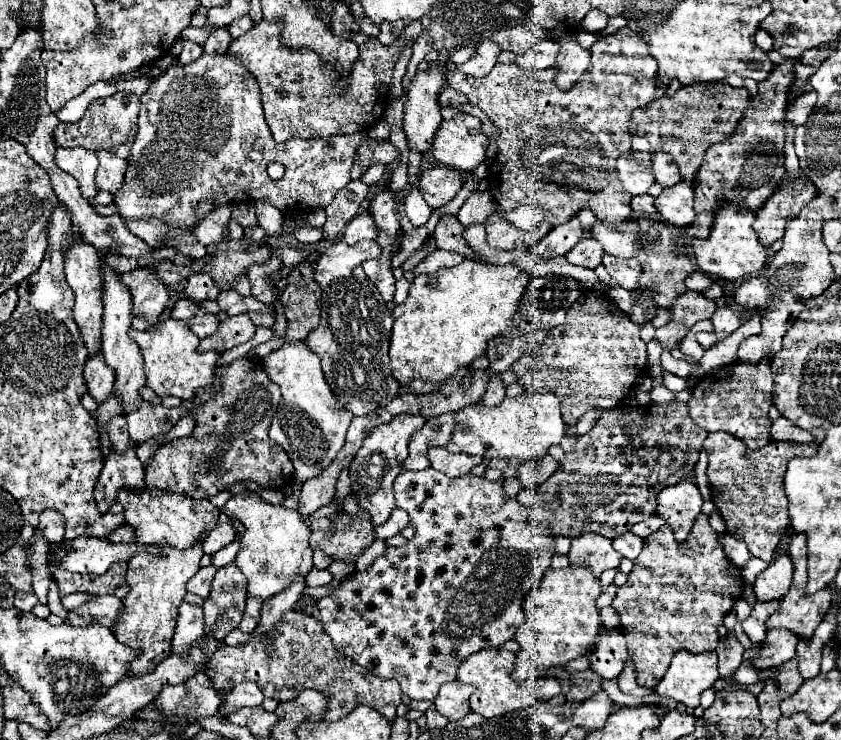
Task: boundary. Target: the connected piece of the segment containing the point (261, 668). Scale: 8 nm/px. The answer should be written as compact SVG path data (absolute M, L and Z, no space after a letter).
M289 611L277 621L273 631L273 639L253 637L247 645L221 645L209 659L205 671L213 687L219 691L233 691L235 685L243 681L253 681L265 697L271 697L275 701L291 701L303 689L317 689L327 699L325 721L337 721L359 705L373 707L391 723L395 721L395 709L403 697L401 685L395 679L381 679L375 673L369 673L369 669L349 661L349 657L333 647L331 637L323 633L325 629L321 621L311 615Z

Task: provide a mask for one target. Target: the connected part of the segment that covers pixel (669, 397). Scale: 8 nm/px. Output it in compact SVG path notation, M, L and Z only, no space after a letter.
M659 385L659 387L653 387L653 391L649 393L651 395L651 401L653 403L673 403L673 391L669 391L667 387Z

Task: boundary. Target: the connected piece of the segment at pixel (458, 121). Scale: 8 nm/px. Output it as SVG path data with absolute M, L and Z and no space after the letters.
M455 115L441 121L433 139L433 155L445 167L473 171L485 161L487 145L489 141L481 131L481 119Z

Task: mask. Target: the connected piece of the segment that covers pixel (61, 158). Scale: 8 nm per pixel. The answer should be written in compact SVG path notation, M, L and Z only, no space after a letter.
M57 149L55 155L57 165L75 177L79 181L81 195L89 205L93 205L93 199L97 195L95 187L95 171L97 171L97 155L89 149Z

